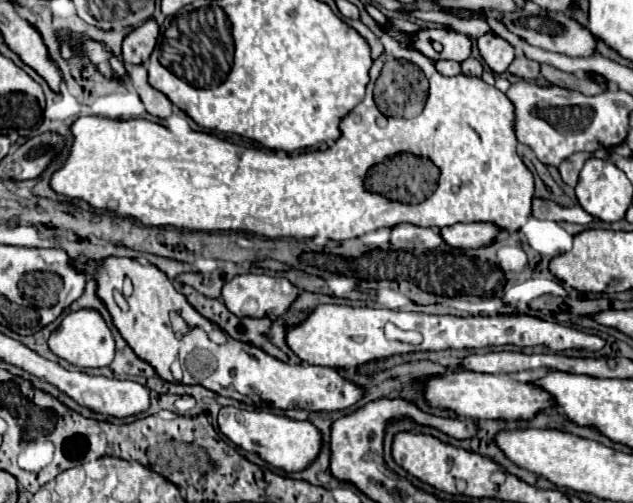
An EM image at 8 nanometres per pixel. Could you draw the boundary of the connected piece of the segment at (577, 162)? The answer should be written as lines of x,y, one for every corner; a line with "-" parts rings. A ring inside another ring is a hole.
575,153
575,155
567,157
567,159
559,165
561,179
563,179
569,187
575,187
575,185
577,185
577,175
579,175
583,163
585,163
589,157
591,157
589,153

